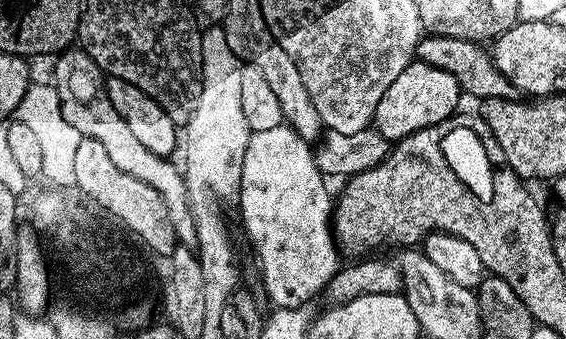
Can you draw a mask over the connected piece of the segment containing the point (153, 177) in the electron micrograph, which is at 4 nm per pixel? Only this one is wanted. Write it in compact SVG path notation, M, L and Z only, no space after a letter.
M68 47L54 58L55 97L59 103L59 110L69 123L69 127L77 127L80 137L97 139L101 147L109 155L113 162L125 175L133 175L133 179L141 179L141 183L149 183L157 195L161 195L165 207L169 210L169 223L173 223L175 240L178 244L195 247L198 243L197 225L194 222L193 211L190 210L189 191L186 190L184 170L174 165L174 160L153 155L149 147L143 146L136 138L134 131L117 115L117 107L107 94L107 81L103 70L97 67L95 60L87 54L82 47Z

